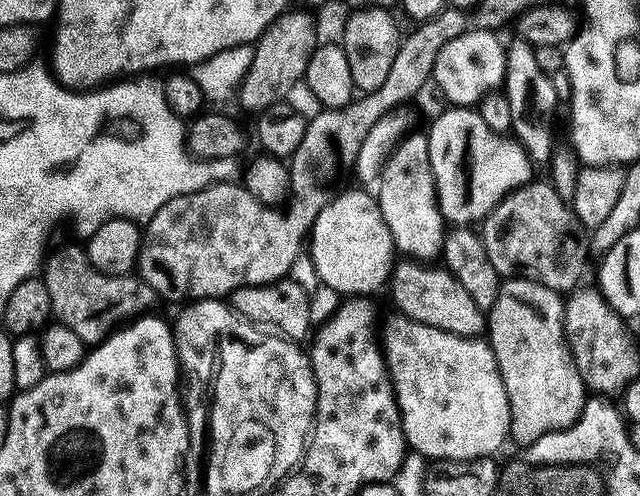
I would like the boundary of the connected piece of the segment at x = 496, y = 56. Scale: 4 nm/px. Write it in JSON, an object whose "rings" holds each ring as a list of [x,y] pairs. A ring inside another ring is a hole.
{"rings":[[[467,31],[443,45],[434,63],[432,82],[437,83],[438,89],[450,99],[448,101],[450,104],[458,107],[473,107],[480,104],[486,96],[494,94],[504,84],[507,47],[504,42],[501,44],[496,37],[497,35],[492,31]]]}

